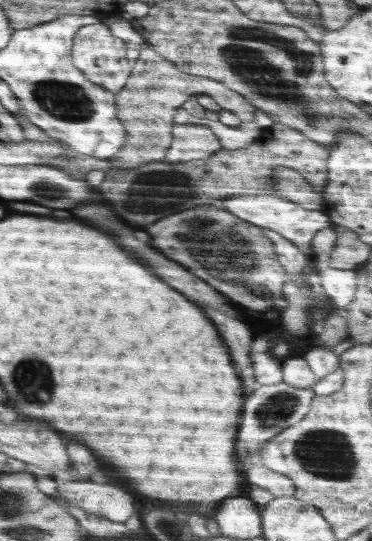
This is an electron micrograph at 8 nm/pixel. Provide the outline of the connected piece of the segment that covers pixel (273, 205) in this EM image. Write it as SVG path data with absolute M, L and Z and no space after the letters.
M255 195L236 196L236 198L228 198L228 200L224 200L224 202L218 202L218 204L220 204L222 208L226 208L228 212L236 214L236 216L242 218L242 220L280 233L310 257L315 257L316 255L311 248L311 242L316 232L333 225L331 218L320 209L316 211L304 210L302 206L298 206L298 204L282 197L262 196L262 198L256 198Z

